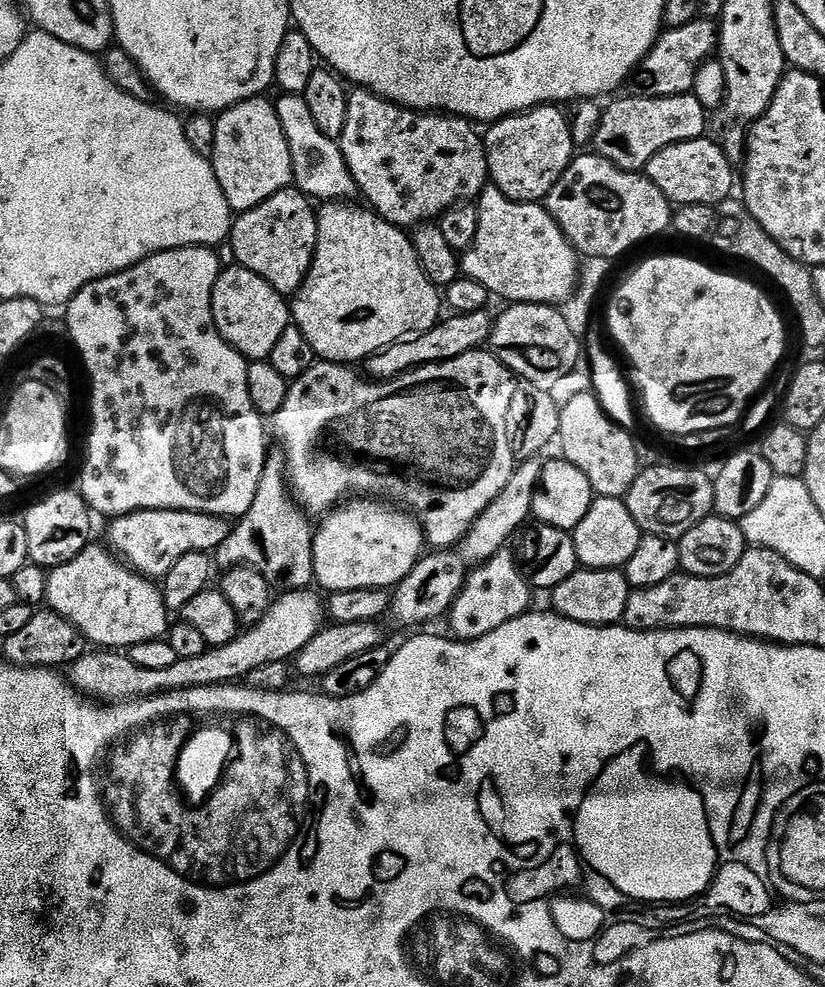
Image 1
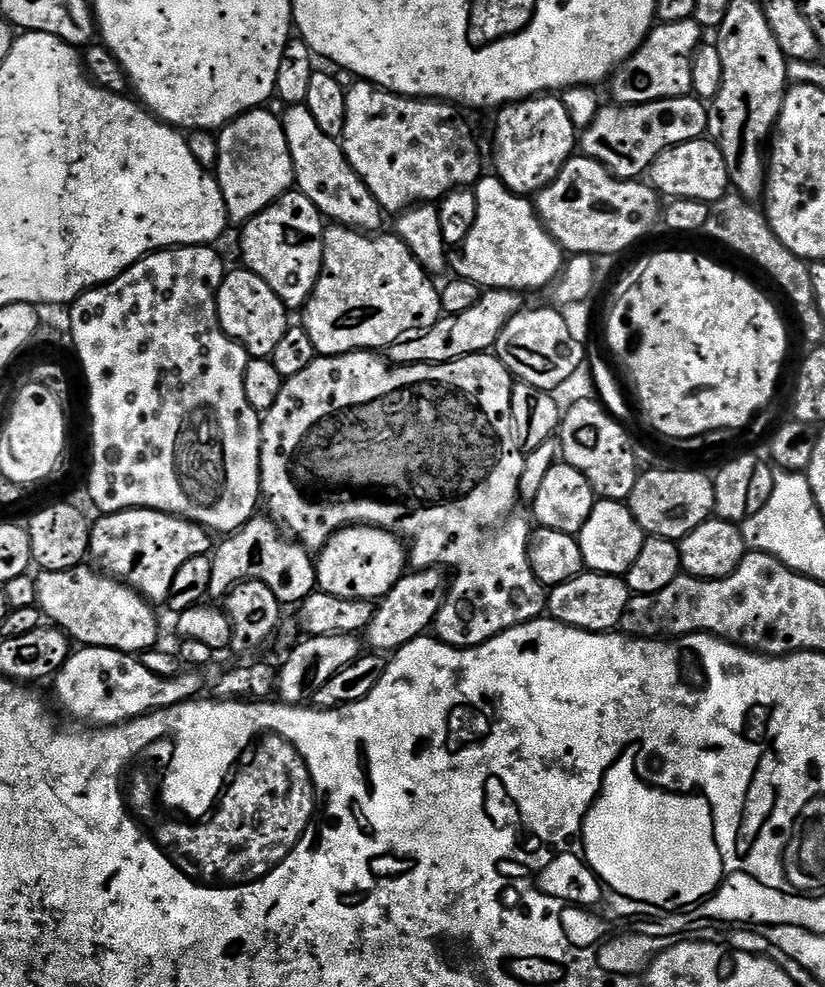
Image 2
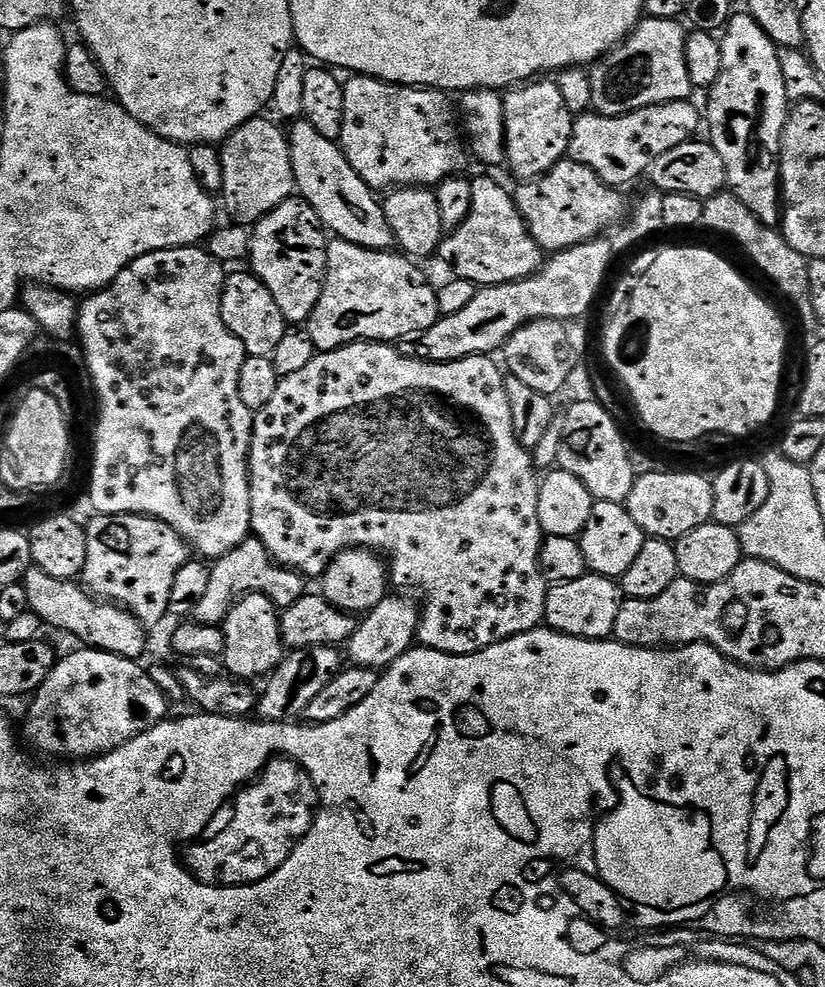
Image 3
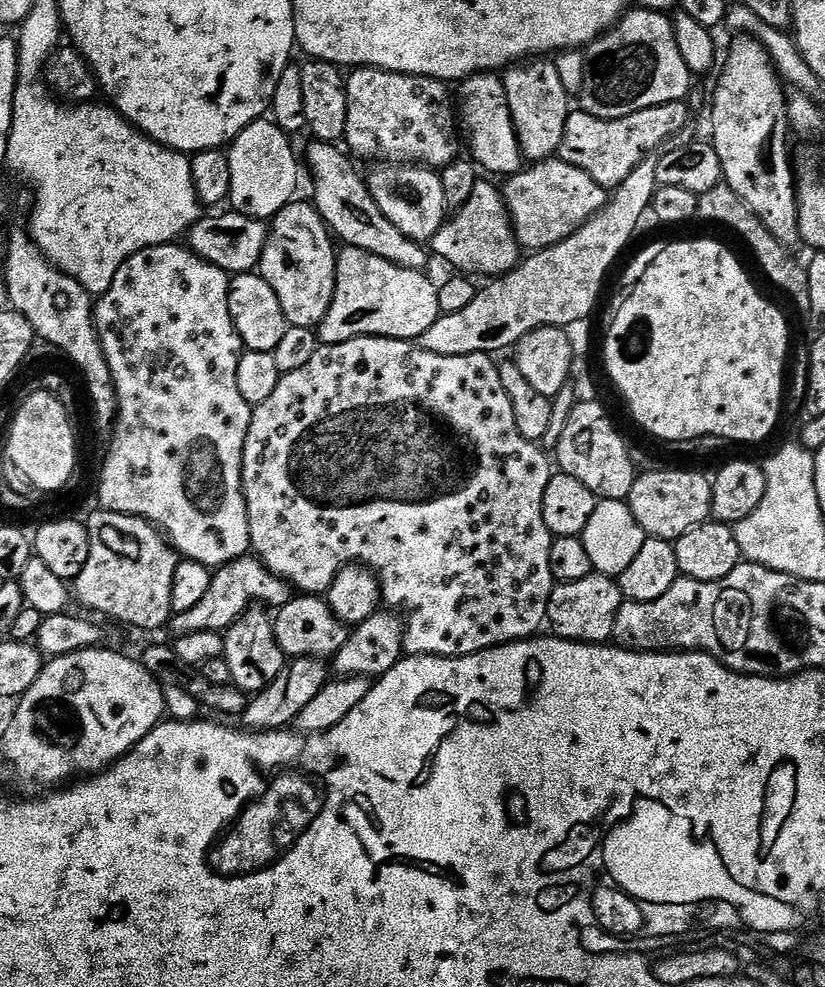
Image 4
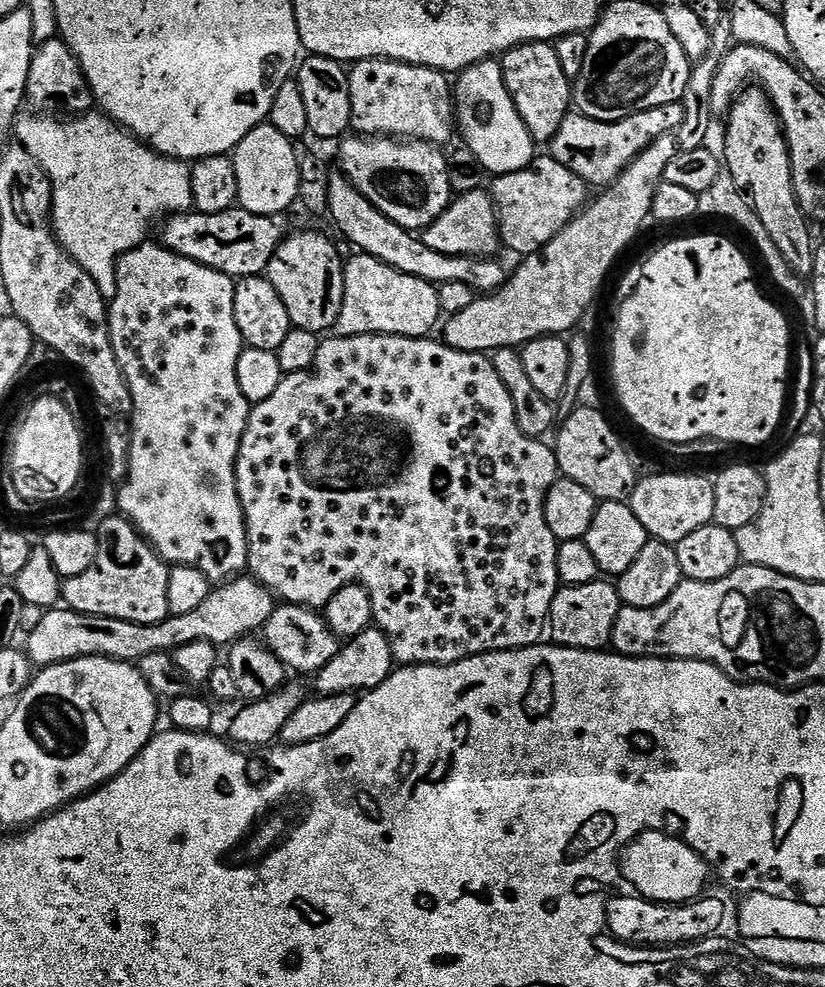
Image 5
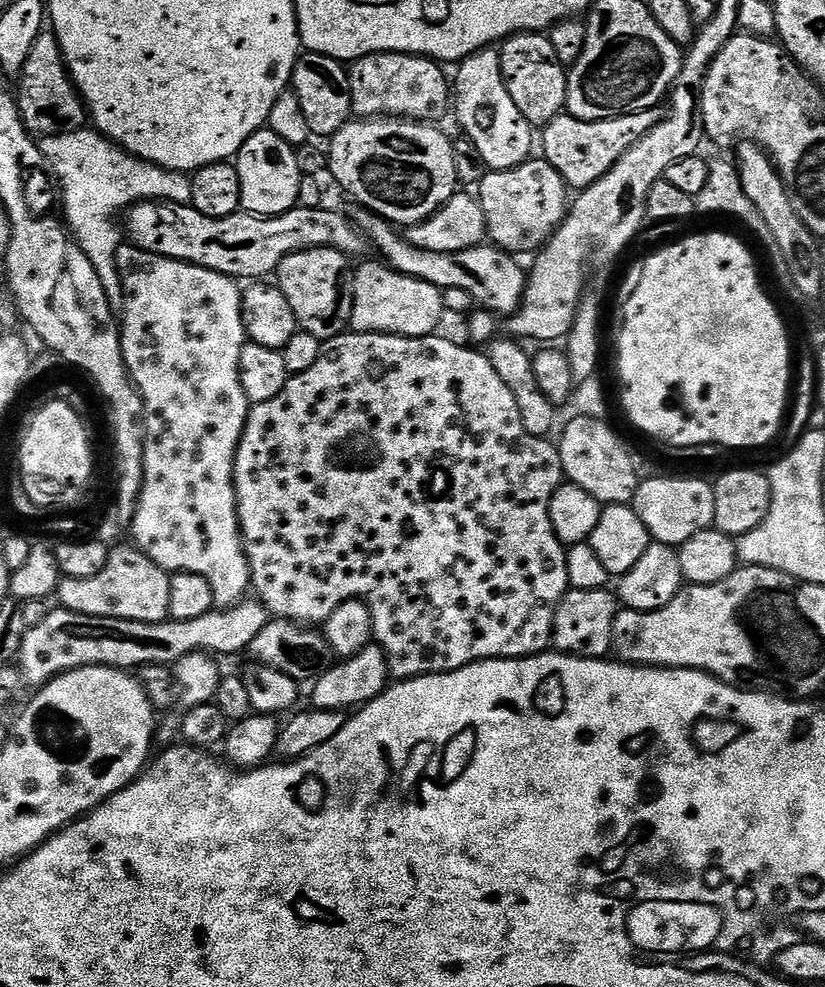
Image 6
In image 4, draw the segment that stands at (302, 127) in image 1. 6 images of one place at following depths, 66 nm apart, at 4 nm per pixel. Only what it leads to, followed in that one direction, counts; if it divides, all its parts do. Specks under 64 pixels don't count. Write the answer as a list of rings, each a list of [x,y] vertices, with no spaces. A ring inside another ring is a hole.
[[[312,142],[308,148],[308,164],[306,160],[307,171],[308,168],[312,171],[314,203],[324,223],[339,239],[341,236],[349,248],[378,254],[378,258],[386,258],[403,268],[427,269],[429,249],[403,236],[398,226],[384,217],[370,194],[365,177],[359,176],[355,166],[336,148],[339,147],[332,142]]]

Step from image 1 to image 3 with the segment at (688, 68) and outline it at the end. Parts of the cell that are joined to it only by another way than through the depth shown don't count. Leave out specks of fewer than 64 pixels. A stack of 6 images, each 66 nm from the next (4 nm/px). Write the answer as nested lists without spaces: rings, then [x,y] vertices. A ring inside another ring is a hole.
[[[641,19],[621,44],[588,68],[592,108],[602,116],[620,116],[646,106],[689,99],[694,89],[686,66],[687,41],[688,32],[680,20]]]

